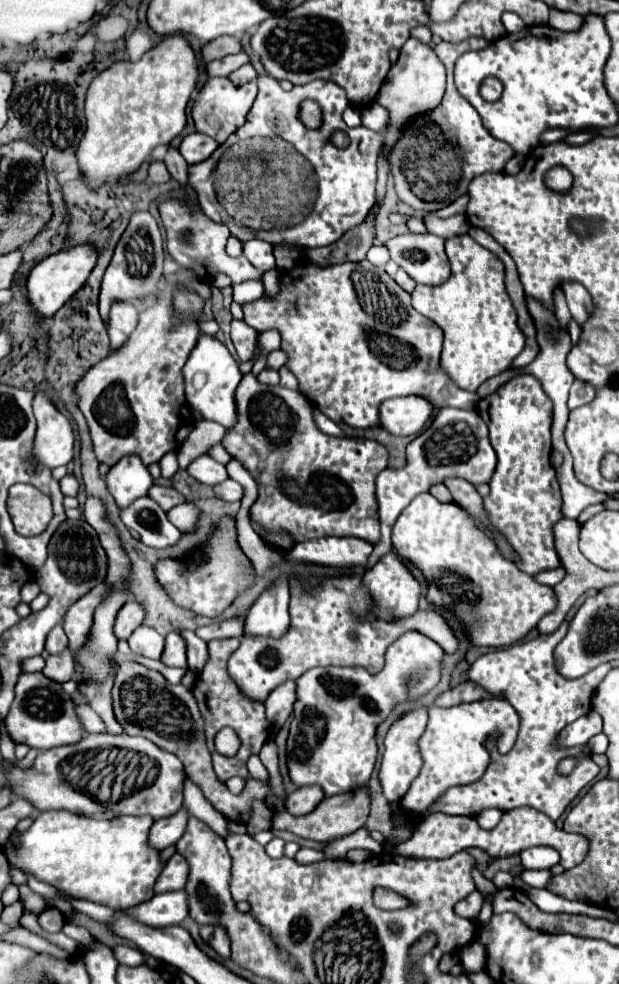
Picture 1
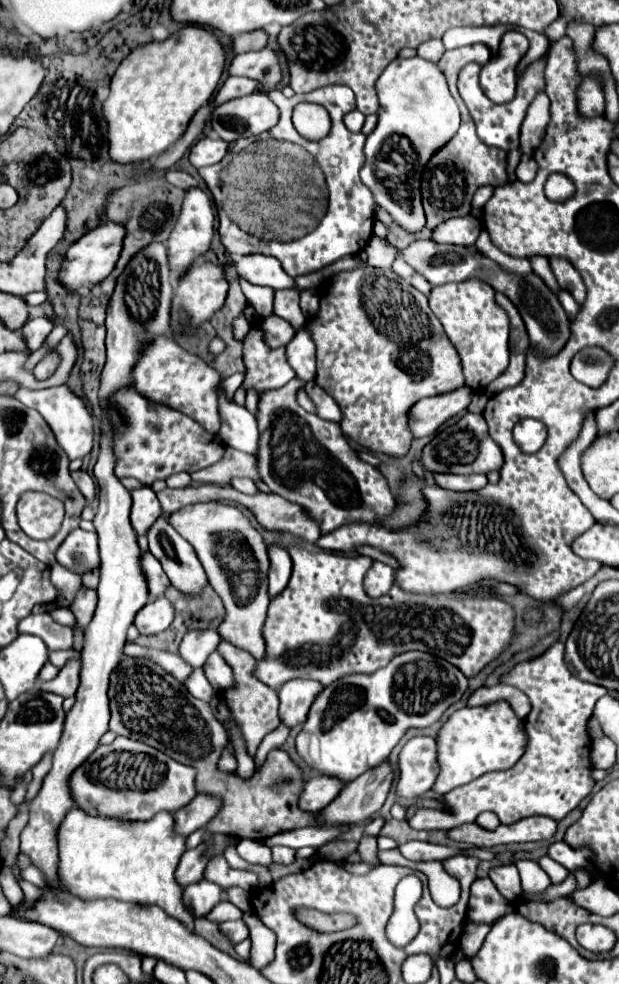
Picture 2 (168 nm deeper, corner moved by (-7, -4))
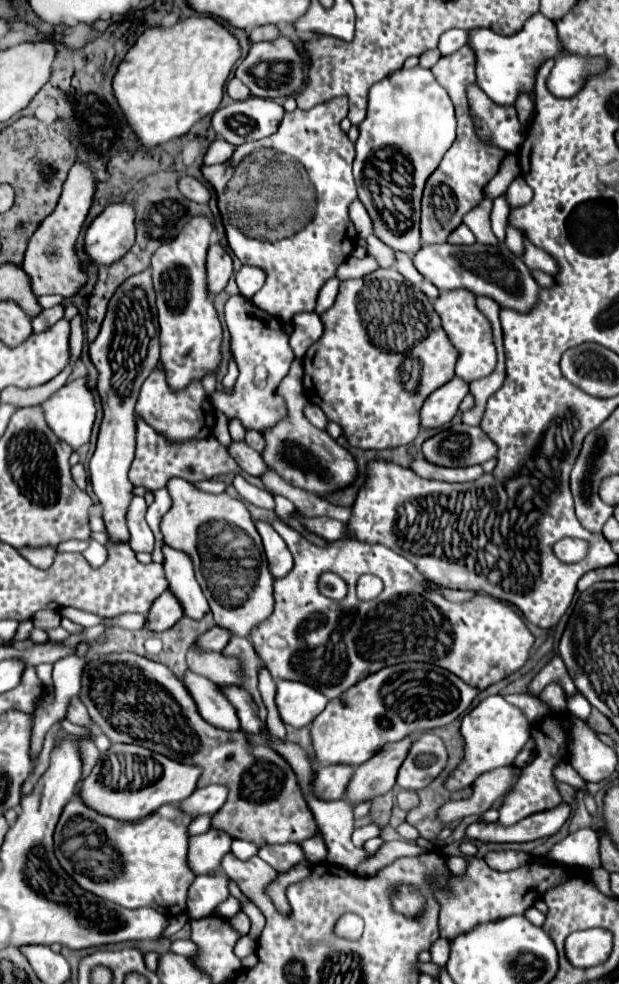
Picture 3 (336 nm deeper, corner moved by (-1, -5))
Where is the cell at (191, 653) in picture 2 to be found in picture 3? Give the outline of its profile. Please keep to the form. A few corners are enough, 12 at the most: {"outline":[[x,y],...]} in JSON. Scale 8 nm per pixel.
{"outline":[[220,626],[204,632],[196,646],[200,650],[222,652],[230,632]]}

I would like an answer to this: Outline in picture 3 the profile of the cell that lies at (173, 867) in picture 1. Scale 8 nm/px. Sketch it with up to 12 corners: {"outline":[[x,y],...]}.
{"outline":[[210,828],[190,838],[190,868],[220,870],[230,834]]}

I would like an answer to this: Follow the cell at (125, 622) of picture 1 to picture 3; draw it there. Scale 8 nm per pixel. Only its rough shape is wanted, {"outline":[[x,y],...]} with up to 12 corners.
{"outline":[[170,590],[156,598],[146,628],[172,628],[184,616],[182,604]]}

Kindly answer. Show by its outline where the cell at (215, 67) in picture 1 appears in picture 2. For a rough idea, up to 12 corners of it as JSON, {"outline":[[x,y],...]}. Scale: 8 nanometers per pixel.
{"outline":[[268,47],[236,55],[230,75],[276,85],[282,77]]}

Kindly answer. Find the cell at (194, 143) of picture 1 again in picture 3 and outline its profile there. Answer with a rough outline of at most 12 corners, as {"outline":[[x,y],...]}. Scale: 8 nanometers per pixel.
{"outline":[[218,138],[210,144],[204,164],[224,164],[236,148]]}

